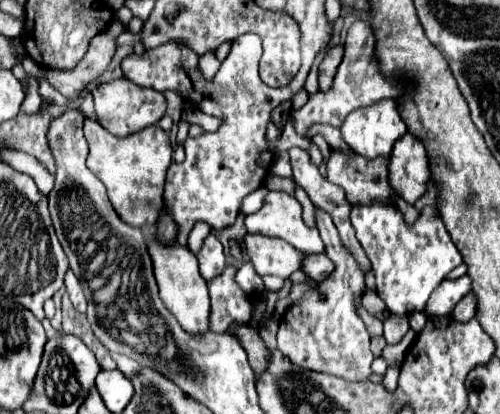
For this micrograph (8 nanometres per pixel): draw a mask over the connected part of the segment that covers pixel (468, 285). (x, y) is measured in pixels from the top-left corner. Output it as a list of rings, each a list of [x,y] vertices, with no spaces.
[[[468,274],[456,278],[456,280],[444,280],[434,294],[430,296],[428,304],[426,304],[426,314],[452,314],[454,306],[472,292],[472,280]]]

